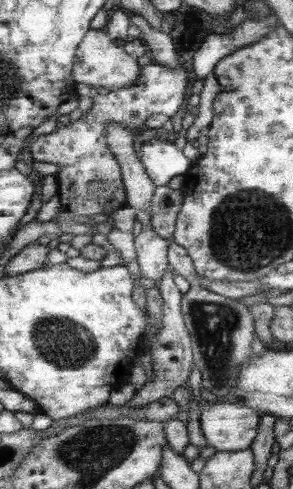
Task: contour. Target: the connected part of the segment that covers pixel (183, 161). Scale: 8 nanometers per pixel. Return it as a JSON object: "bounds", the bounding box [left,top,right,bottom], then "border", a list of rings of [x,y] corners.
{"bounds":[136,130,194,186],"border":[[[148,130],[136,137],[142,162],[157,186],[169,185],[173,177],[194,171],[193,153],[183,143],[157,139]]]}

